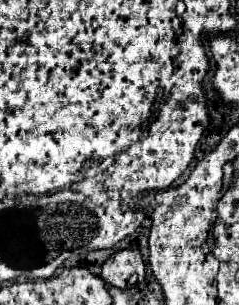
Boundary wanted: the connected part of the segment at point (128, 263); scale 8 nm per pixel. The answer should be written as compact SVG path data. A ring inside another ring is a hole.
M137 249L115 251L101 265L101 279L113 287L119 287L119 289L127 287L127 281L133 273L137 273L139 277L145 275L145 263Z

